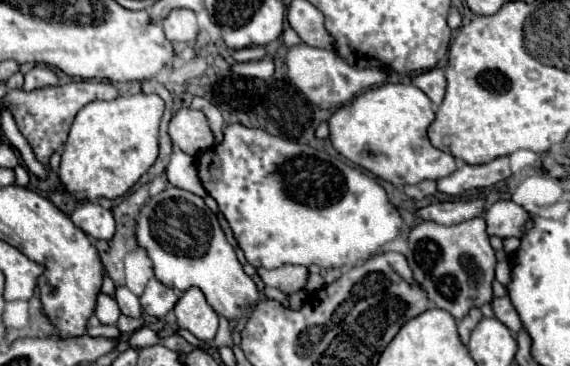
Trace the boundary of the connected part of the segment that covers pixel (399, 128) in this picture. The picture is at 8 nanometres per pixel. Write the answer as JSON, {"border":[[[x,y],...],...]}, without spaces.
{"border":[[[387,82],[341,106],[329,120],[329,138],[341,156],[367,172],[395,186],[417,184],[423,180],[439,180],[457,170],[455,158],[437,150],[427,138],[427,128],[433,120],[435,112],[423,90],[413,84]]]}

